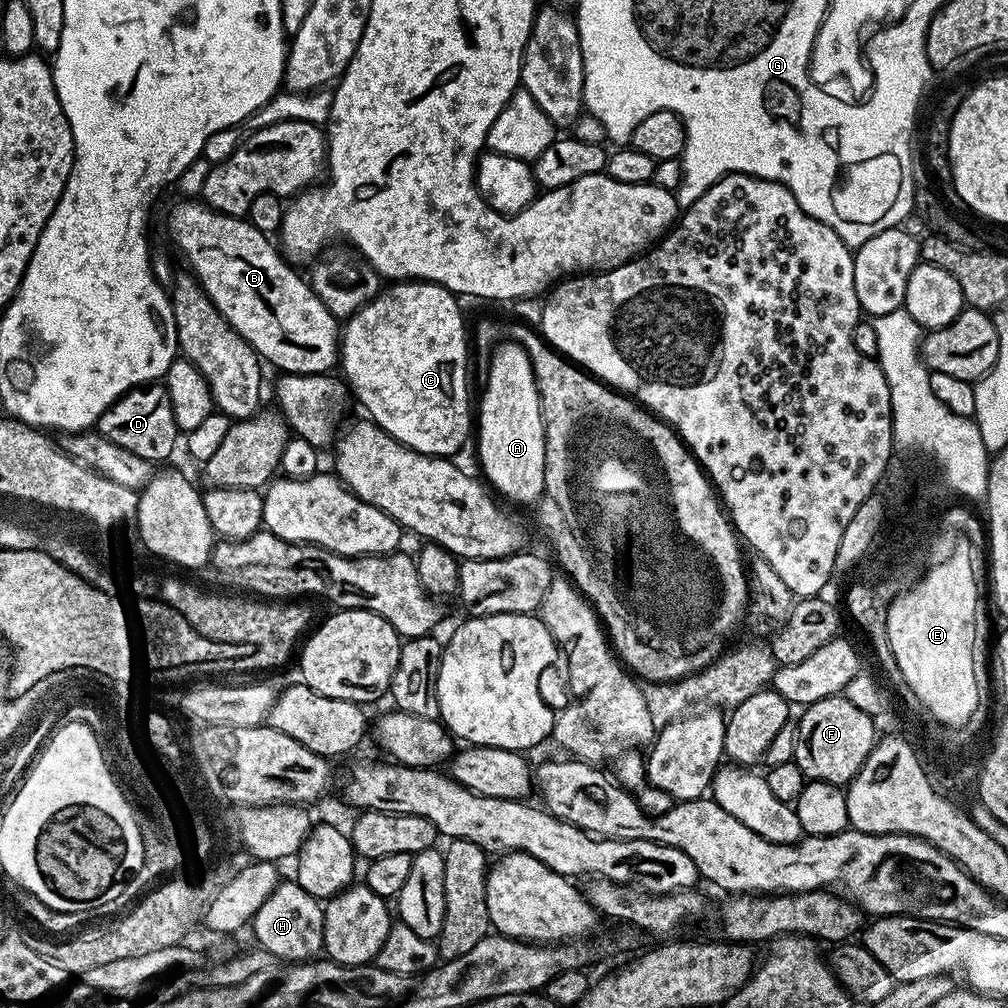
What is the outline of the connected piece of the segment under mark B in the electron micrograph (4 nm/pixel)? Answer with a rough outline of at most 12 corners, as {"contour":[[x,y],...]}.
{"contour":[[196,198],[167,235],[284,374],[337,367],[341,325],[265,233]]}

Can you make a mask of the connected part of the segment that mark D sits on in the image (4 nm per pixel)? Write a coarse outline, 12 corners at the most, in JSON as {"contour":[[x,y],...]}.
{"contour":[[167,383],[141,384],[100,416],[98,431],[153,462],[178,437]]}

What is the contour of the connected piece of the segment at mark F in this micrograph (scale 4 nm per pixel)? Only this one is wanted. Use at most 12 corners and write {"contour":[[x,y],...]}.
{"contour":[[843,694],[807,705],[794,763],[847,785],[876,745],[877,721]]}

